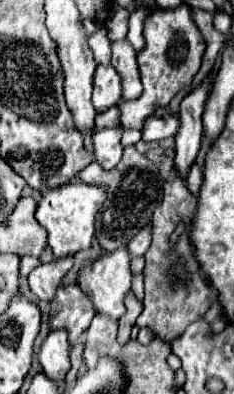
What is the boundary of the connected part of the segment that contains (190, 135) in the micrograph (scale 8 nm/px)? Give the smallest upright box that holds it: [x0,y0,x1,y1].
[175,88,207,178]

